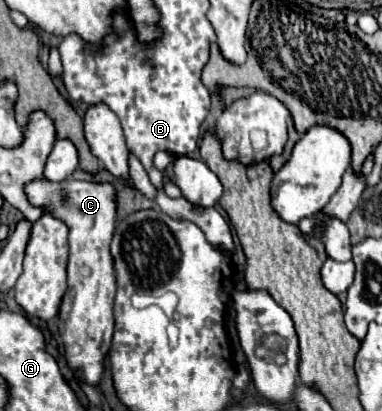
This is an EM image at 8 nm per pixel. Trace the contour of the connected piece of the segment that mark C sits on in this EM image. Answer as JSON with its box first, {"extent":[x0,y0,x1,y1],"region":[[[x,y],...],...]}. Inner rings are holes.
{"extent":[28,181,118,385],"region":[[[36,181],[28,183],[28,201],[46,207],[52,215],[64,221],[70,229],[70,257],[68,257],[68,291],[60,305],[60,335],[66,349],[68,365],[80,371],[82,379],[96,385],[102,375],[104,357],[110,351],[114,335],[114,295],[116,269],[110,253],[110,243],[116,225],[118,193],[108,181],[74,181],[62,183]]]}

